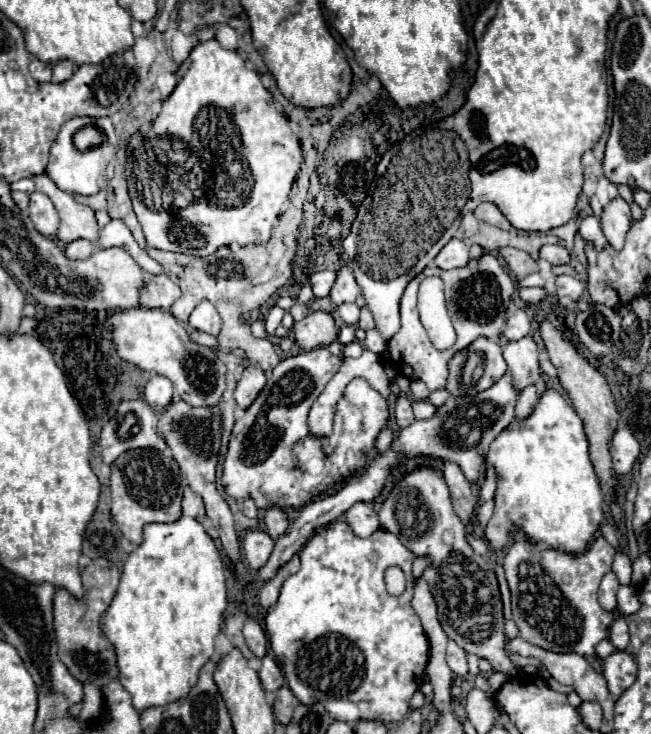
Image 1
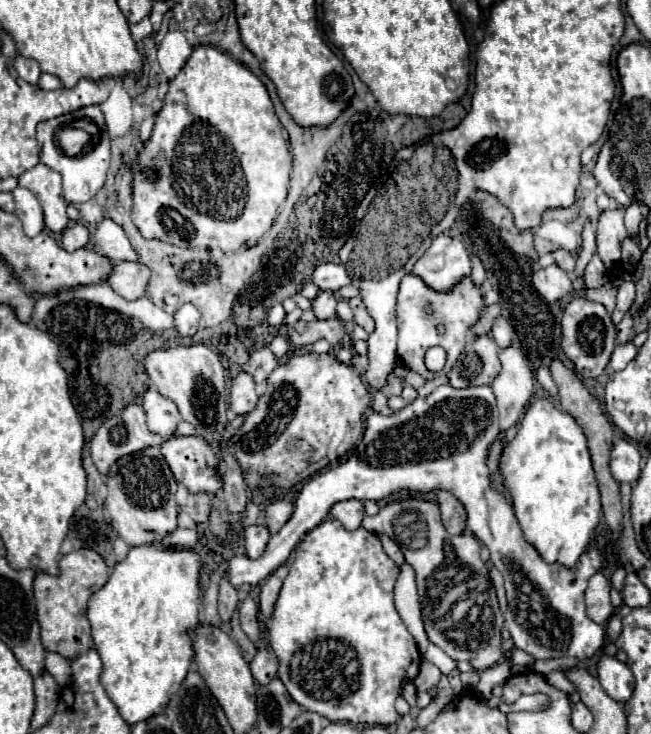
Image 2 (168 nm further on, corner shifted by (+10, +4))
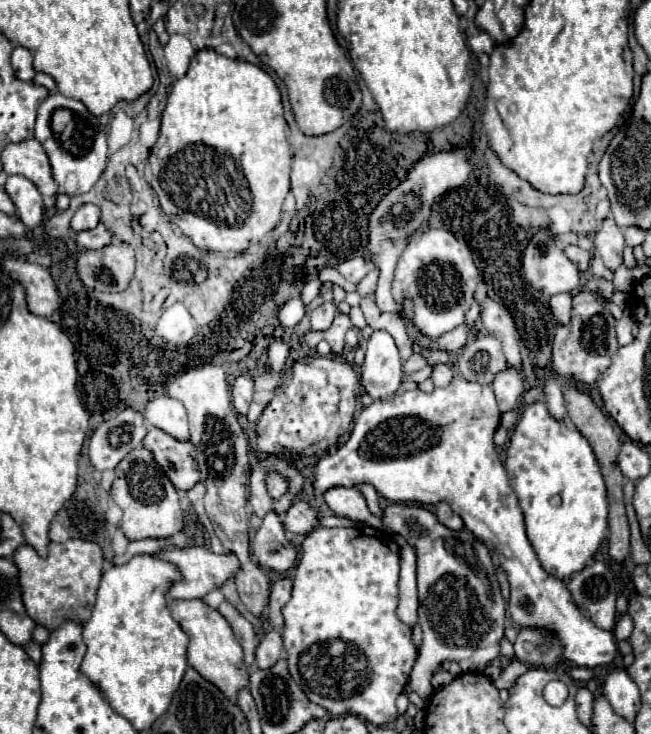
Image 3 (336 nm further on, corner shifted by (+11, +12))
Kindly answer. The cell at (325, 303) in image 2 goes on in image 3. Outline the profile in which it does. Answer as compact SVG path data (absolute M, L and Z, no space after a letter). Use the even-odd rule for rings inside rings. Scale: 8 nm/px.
M325 302L321 306L317 306L315 310L311 310L309 320L311 320L311 330L313 332L323 332L331 326L333 318L337 316L337 306L335 302Z

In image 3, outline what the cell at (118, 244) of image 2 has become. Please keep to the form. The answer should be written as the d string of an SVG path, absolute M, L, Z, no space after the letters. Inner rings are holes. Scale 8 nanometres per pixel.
M99 222L97 228L93 230L83 230L75 234L75 242L79 248L87 248L87 250L97 250L103 248L105 244L111 244L113 236L109 234L109 230Z

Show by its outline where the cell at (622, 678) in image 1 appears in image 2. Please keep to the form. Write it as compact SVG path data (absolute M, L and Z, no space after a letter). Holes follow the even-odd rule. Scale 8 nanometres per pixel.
M600 656L598 658L598 680L608 696L616 702L626 702L632 696L634 676L628 664L620 662L614 656Z

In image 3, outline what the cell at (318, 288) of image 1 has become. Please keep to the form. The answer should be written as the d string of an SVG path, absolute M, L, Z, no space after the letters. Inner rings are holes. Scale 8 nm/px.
M353 256L353 258L345 260L343 264L339 264L337 270L339 270L347 280L351 280L353 284L357 284L361 278L367 276L369 264L367 264L367 260L361 258L361 256Z

